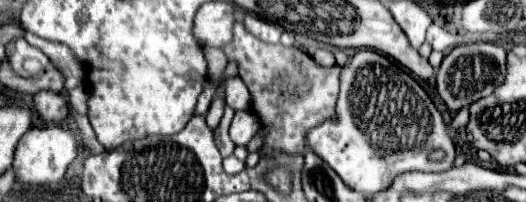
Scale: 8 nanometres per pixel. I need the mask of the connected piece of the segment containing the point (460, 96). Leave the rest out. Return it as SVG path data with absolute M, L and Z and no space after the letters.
M468 43L454 47L438 67L438 93L448 109L462 109L494 93L506 77L506 49L496 43Z

